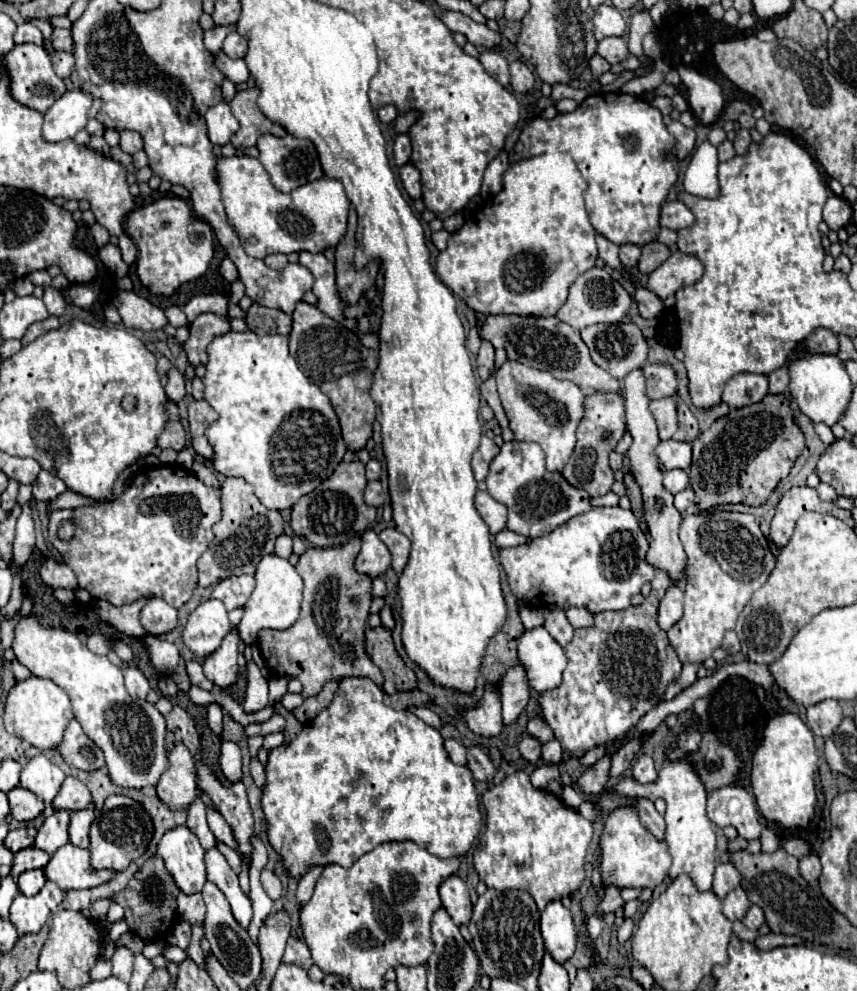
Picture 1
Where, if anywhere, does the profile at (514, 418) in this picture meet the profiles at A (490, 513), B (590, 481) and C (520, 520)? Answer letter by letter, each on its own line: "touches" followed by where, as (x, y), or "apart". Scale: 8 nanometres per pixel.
A: apart
B: touches (575, 432)
C: touches (543, 453)

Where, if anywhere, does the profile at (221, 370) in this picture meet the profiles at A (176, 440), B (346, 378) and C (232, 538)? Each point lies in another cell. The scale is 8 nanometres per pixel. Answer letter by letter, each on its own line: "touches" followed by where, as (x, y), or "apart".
A: apart
B: touches (319, 389)
C: touches (254, 491)

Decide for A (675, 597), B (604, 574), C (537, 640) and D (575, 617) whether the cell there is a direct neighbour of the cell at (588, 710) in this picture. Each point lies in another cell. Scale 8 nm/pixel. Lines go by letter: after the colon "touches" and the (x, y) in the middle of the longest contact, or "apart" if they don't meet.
A: touches (658, 609)
B: touches (612, 610)
C: touches (562, 672)
D: touches (587, 626)

